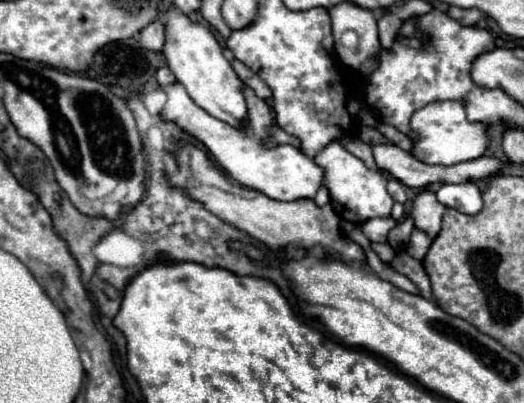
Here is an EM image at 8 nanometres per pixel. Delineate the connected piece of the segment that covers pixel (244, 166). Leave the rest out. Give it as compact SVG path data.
M181 83L165 85L161 87L167 95L167 103L161 109L161 119L177 123L185 133L201 141L211 157L217 161L217 165L235 181L241 185L261 191L269 199L275 201L297 201L297 199L311 199L315 197L317 189L323 183L323 171L313 163L311 157L307 157L301 149L293 145L275 145L265 147L265 141L271 133L271 127L275 125L275 115L267 101L259 99L255 91L247 85L241 87L241 93L245 95L247 103L247 119L241 127L231 127L229 123L215 119L205 109L197 107L191 97L187 95L185 87Z

